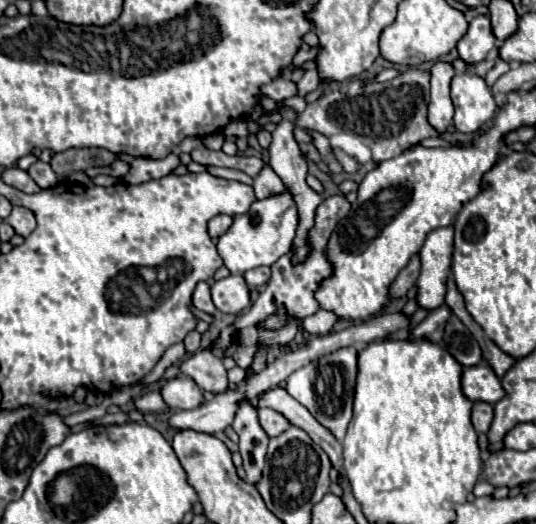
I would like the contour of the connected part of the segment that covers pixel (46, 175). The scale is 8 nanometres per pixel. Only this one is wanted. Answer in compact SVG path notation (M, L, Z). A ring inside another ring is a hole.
M38 160L36 164L32 164L30 170L28 170L28 174L36 180L36 184L40 188L52 188L52 186L58 184L58 178L56 178L54 170L50 168L50 164L46 164L42 160Z

